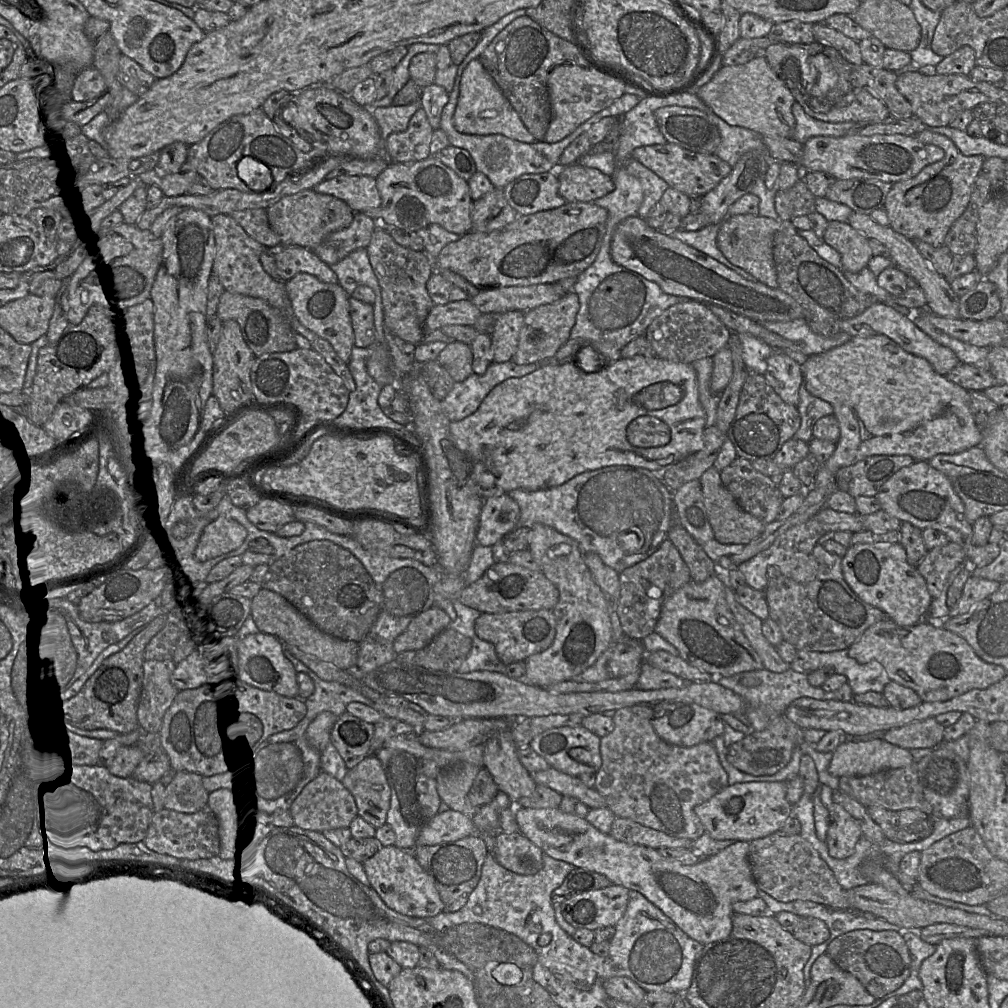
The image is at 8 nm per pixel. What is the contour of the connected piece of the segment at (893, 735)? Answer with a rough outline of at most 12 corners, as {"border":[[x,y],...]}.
{"border":[[934,717],[882,733],[904,749],[935,748],[944,727]]}

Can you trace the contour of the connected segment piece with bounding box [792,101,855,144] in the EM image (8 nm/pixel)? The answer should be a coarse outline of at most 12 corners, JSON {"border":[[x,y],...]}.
{"border":[[800,103],[792,113],[792,139],[805,143],[815,136],[842,137],[854,122],[829,123],[812,118]]}

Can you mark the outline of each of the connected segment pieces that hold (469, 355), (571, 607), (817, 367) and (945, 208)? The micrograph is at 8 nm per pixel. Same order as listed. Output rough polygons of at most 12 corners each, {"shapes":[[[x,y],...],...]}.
{"shapes":[[[464,342],[447,344],[437,361],[455,382],[473,374],[473,352]],[[529,528],[559,590],[554,641],[524,680],[573,680],[613,644],[605,596],[574,539]],[[885,335],[801,365],[840,426],[872,455],[980,446],[970,391]],[[929,129],[944,158],[894,183],[884,209],[910,240],[944,246],[985,158]]]}

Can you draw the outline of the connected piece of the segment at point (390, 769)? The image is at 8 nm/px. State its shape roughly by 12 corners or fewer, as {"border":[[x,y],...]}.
{"border":[[381,749],[391,790],[386,823],[413,850],[439,812],[436,779],[418,759]]}

